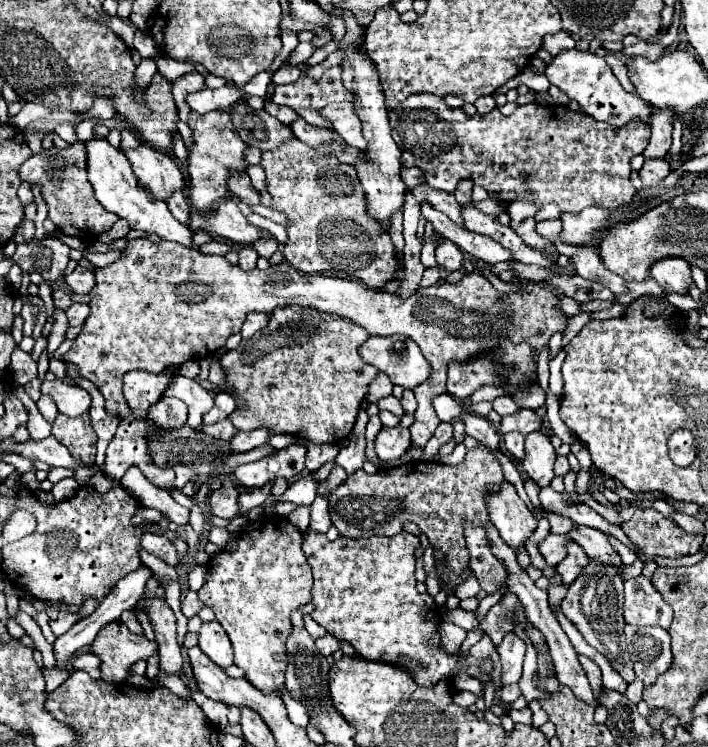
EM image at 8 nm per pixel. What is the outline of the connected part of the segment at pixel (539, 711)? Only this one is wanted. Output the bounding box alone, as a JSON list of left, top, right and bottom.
[529,699,547,727]

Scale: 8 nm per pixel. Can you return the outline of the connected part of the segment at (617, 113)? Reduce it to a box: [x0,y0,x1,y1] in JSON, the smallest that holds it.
[545,49,649,127]

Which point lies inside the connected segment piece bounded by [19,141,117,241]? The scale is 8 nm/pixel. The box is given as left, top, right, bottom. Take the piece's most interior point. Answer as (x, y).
(61, 174)

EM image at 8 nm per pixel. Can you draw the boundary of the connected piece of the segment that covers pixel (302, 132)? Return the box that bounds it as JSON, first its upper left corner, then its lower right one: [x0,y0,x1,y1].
[291,117,343,147]

